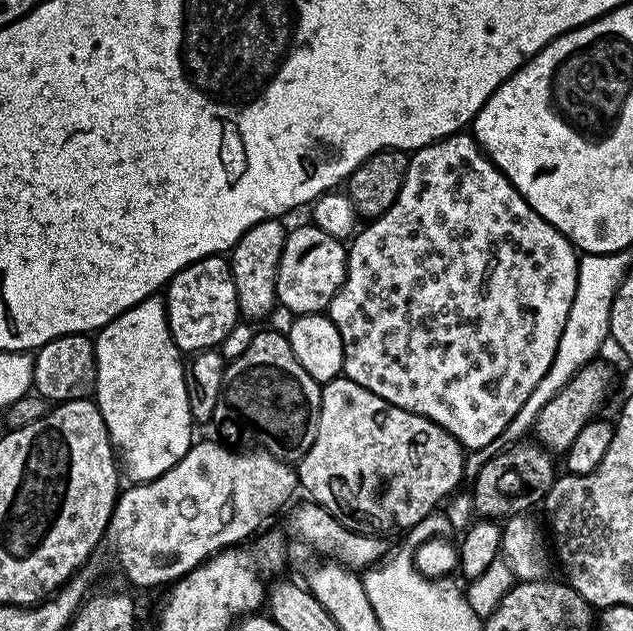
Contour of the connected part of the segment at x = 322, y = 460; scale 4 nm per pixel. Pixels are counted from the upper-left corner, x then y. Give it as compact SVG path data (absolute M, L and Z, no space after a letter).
M341 376L323 383L320 387L318 432L314 436L314 444L310 444L310 452L306 452L306 456L300 459L298 463L298 486L301 491L305 490L308 493L307 497L311 501L315 502L317 506L323 506L324 509L329 510L334 516L338 512L350 512L357 519L368 518L369 524L377 526L380 530L392 530L397 526L400 532L407 532L424 517L436 512L441 505L439 502L443 498L450 497L459 488L460 481L465 481L465 461L466 451L464 447L461 446L460 441L454 436L450 436L450 432L446 432L446 428L442 428L436 422L431 422L429 418L418 416L406 408L398 408L394 404L382 400L382 396L362 388L362 384L354 384L354 380Z

